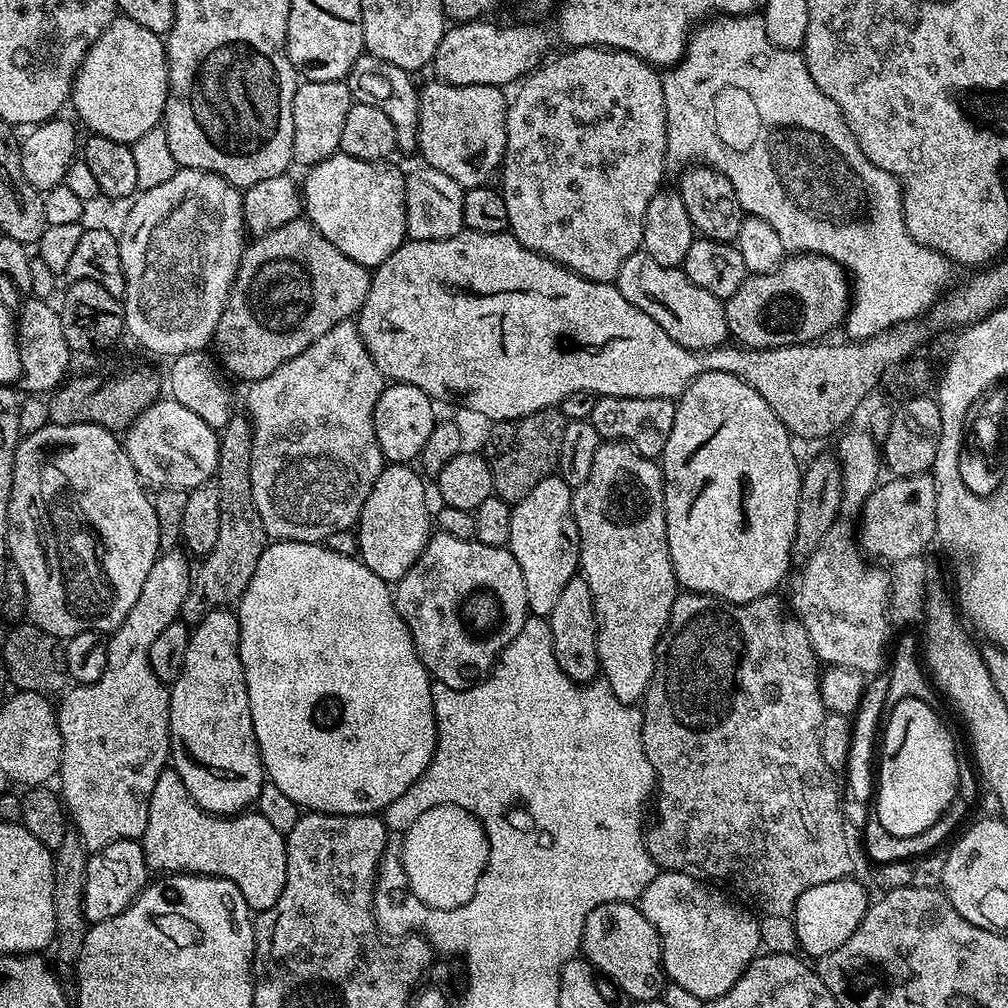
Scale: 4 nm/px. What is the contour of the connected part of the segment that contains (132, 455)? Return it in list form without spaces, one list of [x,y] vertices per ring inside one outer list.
[[[161,398],[152,403],[126,429],[122,443],[141,481],[162,488],[197,488],[216,475],[220,437],[217,429],[206,426],[198,414],[186,410],[177,400]]]

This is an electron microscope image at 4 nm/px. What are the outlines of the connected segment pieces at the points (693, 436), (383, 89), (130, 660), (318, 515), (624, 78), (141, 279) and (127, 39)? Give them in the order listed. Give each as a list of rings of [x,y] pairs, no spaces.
[[[703,372],[695,382],[676,400],[674,414],[674,430],[670,430],[670,438],[666,442],[666,450],[662,457],[664,474],[664,509],[666,510],[666,538],[670,546],[670,558],[674,566],[676,583],[681,589],[690,592],[704,592],[707,596],[716,596],[720,600],[729,600],[735,604],[754,602],[763,596],[771,596],[776,587],[788,576],[788,567],[794,564],[792,559],[792,543],[796,537],[798,522],[798,498],[800,497],[800,477],[802,464],[796,461],[796,452],[792,449],[794,437],[786,425],[780,421],[778,414],[770,410],[770,402],[754,390],[754,386],[746,386],[742,378],[734,378],[734,374],[718,374]]]
[[[362,54],[354,62],[354,66],[348,72],[346,83],[353,101],[358,104],[378,106],[390,123],[394,125],[397,149],[402,153],[417,151],[419,138],[418,106],[420,105],[420,93],[418,84],[406,70],[394,66],[394,62],[382,62],[382,58],[374,58]]]
[[[180,550],[161,551],[154,566],[150,566],[150,574],[146,574],[146,583],[142,586],[142,594],[138,594],[138,602],[130,606],[130,614],[126,614],[126,618],[122,618],[122,622],[107,637],[106,670],[102,678],[93,684],[76,684],[72,689],[69,687],[59,697],[60,704],[58,700],[56,721],[62,734],[58,795],[64,802],[75,835],[79,836],[81,844],[92,854],[101,852],[114,842],[139,841],[146,830],[146,814],[150,810],[150,794],[154,794],[154,782],[158,782],[158,774],[164,772],[170,760],[170,688],[152,672],[150,646],[154,646],[158,634],[162,634],[166,626],[181,619],[194,579],[193,569],[188,569],[187,559],[189,557]]]
[[[343,320],[334,330],[326,330],[318,342],[306,346],[302,354],[298,354],[290,362],[278,366],[274,374],[261,380],[251,381],[248,392],[248,409],[246,415],[252,422],[252,461],[250,462],[250,490],[254,490],[254,506],[258,506],[258,518],[262,518],[262,526],[273,541],[297,540],[307,544],[327,541],[330,534],[338,534],[338,530],[349,530],[359,521],[362,514],[362,502],[374,486],[378,474],[386,463],[382,450],[378,446],[378,438],[374,434],[374,406],[384,392],[386,378],[374,366],[374,358],[366,350],[360,337],[359,327],[352,320]]]
[[[574,48],[565,53],[565,56],[560,56],[557,60],[549,59],[535,72],[525,76],[519,87],[515,89],[516,97],[511,97],[508,105],[506,150],[502,165],[502,176],[504,172],[502,191],[506,198],[508,227],[511,235],[515,236],[522,246],[548,256],[563,268],[569,268],[586,280],[597,280],[607,284],[615,281],[618,270],[622,270],[622,262],[626,262],[630,254],[641,251],[644,242],[646,206],[650,206],[650,198],[654,198],[656,191],[665,183],[664,164],[666,165],[668,160],[668,135],[666,134],[668,123],[664,82],[661,73],[653,65],[617,48]]]
[[[177,167],[166,182],[141,191],[131,204],[132,209],[118,231],[120,262],[124,271],[122,303],[127,335],[132,335],[146,351],[167,358],[207,349],[213,343],[218,318],[222,318],[228,292],[246,247],[241,189],[232,187],[213,172]]]
[[[123,14],[117,15],[110,26],[102,30],[76,71],[76,81],[72,83],[70,97],[70,108],[80,115],[79,123],[84,123],[89,128],[89,133],[131,146],[163,121],[168,97],[168,55],[164,45],[161,33],[146,30],[146,26],[138,26],[138,22]]]

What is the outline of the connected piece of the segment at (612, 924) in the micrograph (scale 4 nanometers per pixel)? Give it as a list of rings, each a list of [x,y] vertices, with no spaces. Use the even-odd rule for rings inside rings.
[[[632,902],[603,904],[584,919],[583,955],[597,973],[609,976],[632,1002],[659,1000],[666,987],[664,952],[660,949],[660,935]]]

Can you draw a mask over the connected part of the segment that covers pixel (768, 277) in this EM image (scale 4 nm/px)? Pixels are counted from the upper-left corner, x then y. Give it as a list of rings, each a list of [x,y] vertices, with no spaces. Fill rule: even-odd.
[[[801,252],[799,254],[789,255],[781,264],[775,268],[770,274],[750,274],[742,282],[742,286],[738,286],[738,290],[734,290],[734,294],[729,300],[724,301],[724,313],[726,314],[726,322],[728,323],[728,335],[737,345],[745,348],[781,348],[782,346],[790,346],[791,344],[810,344],[819,341],[827,332],[832,332],[836,327],[843,325],[848,319],[848,305],[852,298],[852,289],[850,287],[850,277],[841,264],[835,264],[830,258],[825,256],[813,256],[811,252]]]

